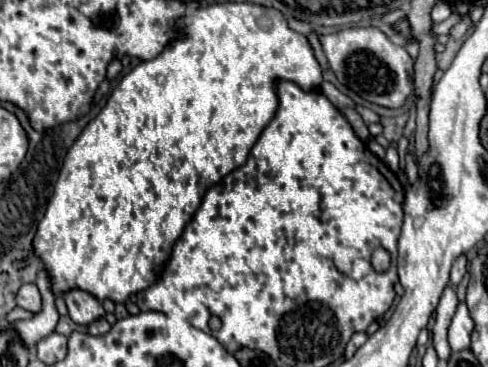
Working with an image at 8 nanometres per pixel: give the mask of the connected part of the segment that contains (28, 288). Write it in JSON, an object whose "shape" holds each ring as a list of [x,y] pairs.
{"shape":[[[35,283],[21,285],[21,289],[17,293],[17,305],[31,311],[31,313],[39,313],[39,309],[41,309],[41,293],[39,293]]]}

